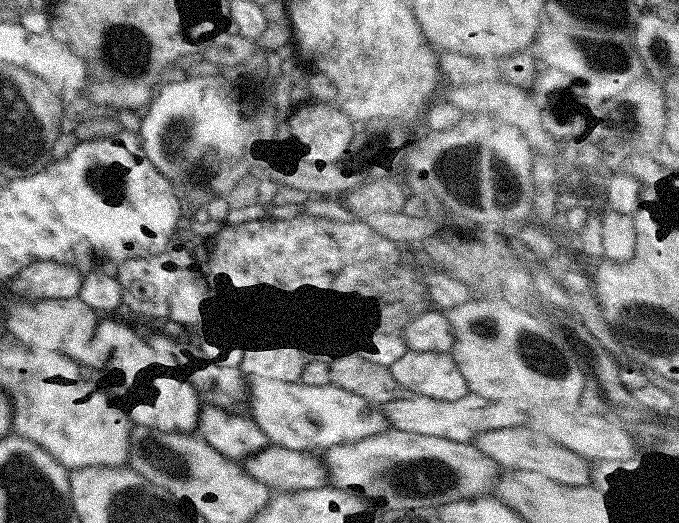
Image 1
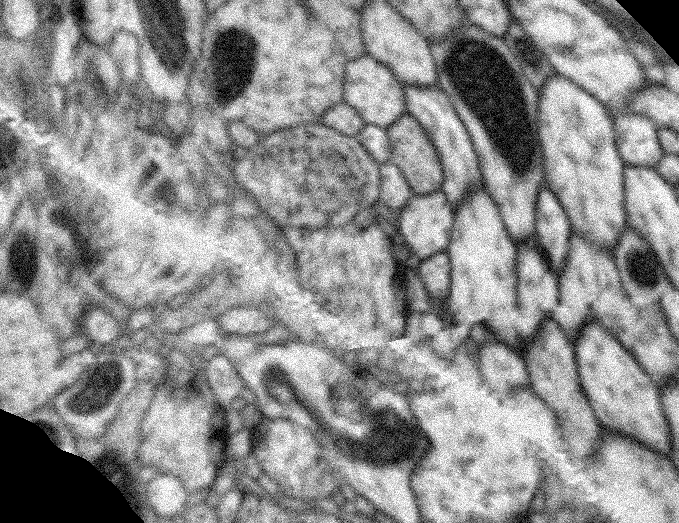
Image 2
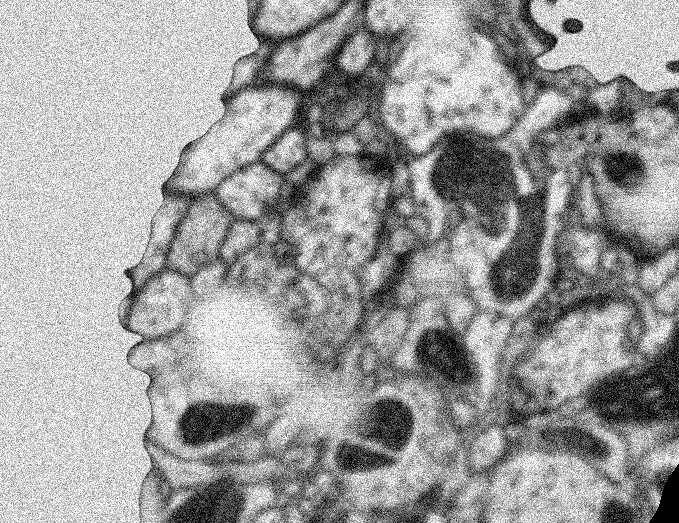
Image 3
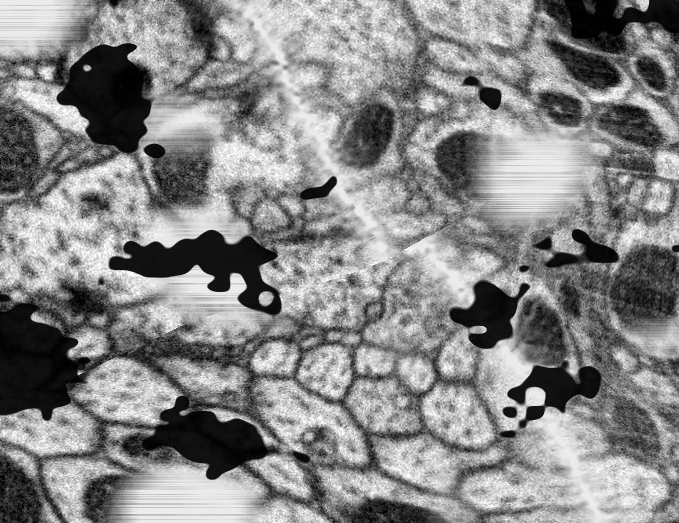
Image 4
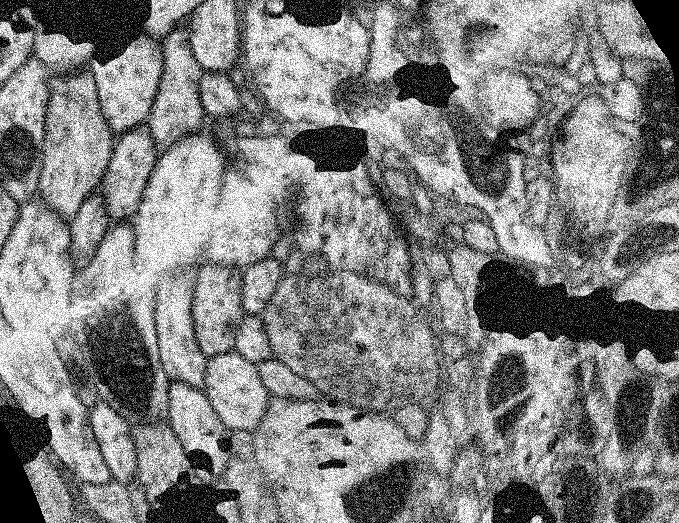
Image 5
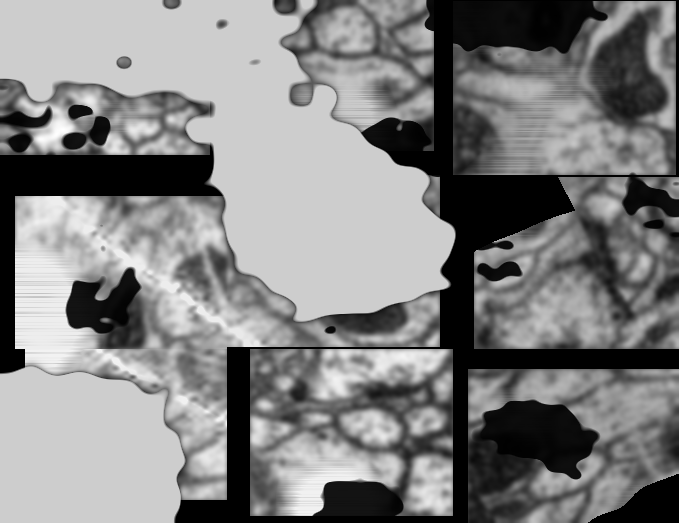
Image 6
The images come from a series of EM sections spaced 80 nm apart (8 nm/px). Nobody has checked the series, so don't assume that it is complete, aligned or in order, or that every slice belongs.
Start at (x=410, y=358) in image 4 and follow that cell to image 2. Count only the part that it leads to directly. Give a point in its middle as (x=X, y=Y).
(x=374, y=138)

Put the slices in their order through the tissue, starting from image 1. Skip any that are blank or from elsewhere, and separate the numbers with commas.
1, 4, 6, 3, 5, 2

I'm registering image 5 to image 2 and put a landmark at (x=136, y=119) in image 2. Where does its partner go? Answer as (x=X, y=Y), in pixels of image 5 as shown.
(x=498, y=468)

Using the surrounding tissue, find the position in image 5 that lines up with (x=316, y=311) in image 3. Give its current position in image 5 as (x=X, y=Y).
(x=379, y=347)

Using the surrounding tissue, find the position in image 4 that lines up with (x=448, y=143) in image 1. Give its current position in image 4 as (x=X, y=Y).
(x=452, y=134)

